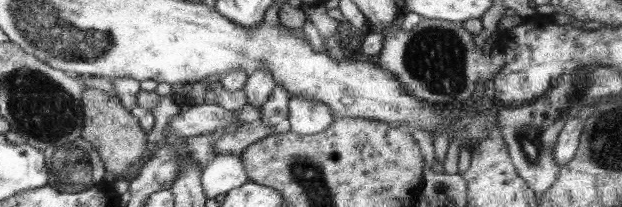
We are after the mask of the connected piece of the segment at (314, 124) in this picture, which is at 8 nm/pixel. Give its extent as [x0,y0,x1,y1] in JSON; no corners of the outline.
[288,95,335,135]

